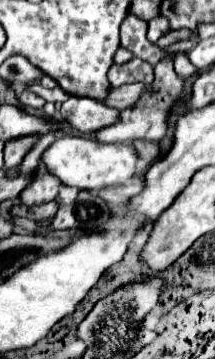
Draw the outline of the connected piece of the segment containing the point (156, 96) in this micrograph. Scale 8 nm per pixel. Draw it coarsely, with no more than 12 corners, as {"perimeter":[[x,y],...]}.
{"perimeter":[[172,55],[154,65],[150,93],[94,133],[100,143],[160,141],[184,81]]}

